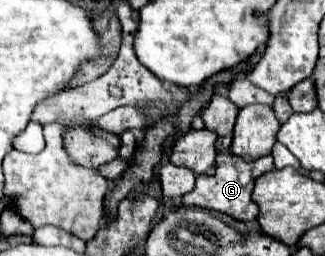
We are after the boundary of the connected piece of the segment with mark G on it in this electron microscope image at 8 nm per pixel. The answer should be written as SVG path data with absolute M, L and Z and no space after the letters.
M222 150L216 156L216 174L214 176L196 176L196 188L190 194L182 196L182 204L184 206L198 206L198 208L208 208L208 210L216 210L222 214L228 214L236 220L244 220L244 222L254 222L258 218L258 206L252 200L252 188L256 178L260 178L262 174L270 172L274 168L272 164L272 156L262 156L256 160L246 160L240 158L236 154L232 154L230 150Z

